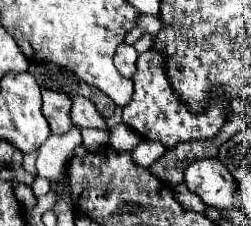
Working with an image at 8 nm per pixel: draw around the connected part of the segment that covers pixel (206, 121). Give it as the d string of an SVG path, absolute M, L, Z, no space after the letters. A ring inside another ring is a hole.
M149 50L145 54L139 54L137 58L137 70L133 74L133 98L131 102L123 108L123 122L137 130L143 138L151 138L161 142L167 148L173 148L179 142L189 142L189 140L205 140L205 138L215 138L223 124L227 122L227 112L231 104L231 96L225 94L223 88L213 88L209 92L209 104L205 106L203 112L191 112L189 106L179 98L179 94L173 90L165 64L169 56L163 50Z

